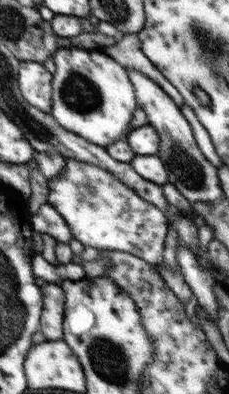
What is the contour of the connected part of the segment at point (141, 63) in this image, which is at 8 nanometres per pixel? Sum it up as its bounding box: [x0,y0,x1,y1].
[98,32,185,107]

